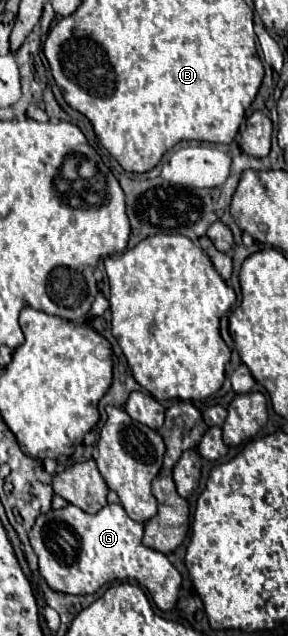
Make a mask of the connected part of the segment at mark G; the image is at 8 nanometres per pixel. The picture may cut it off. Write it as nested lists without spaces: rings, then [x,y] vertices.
[[[75,505],[51,509],[37,517],[29,533],[31,547],[39,557],[39,571],[53,591],[87,595],[111,581],[137,581],[137,585],[151,593],[153,603],[161,611],[171,611],[177,603],[181,575],[163,553],[147,549],[141,539],[143,523],[133,521],[121,505],[105,505],[95,515],[89,515]]]

